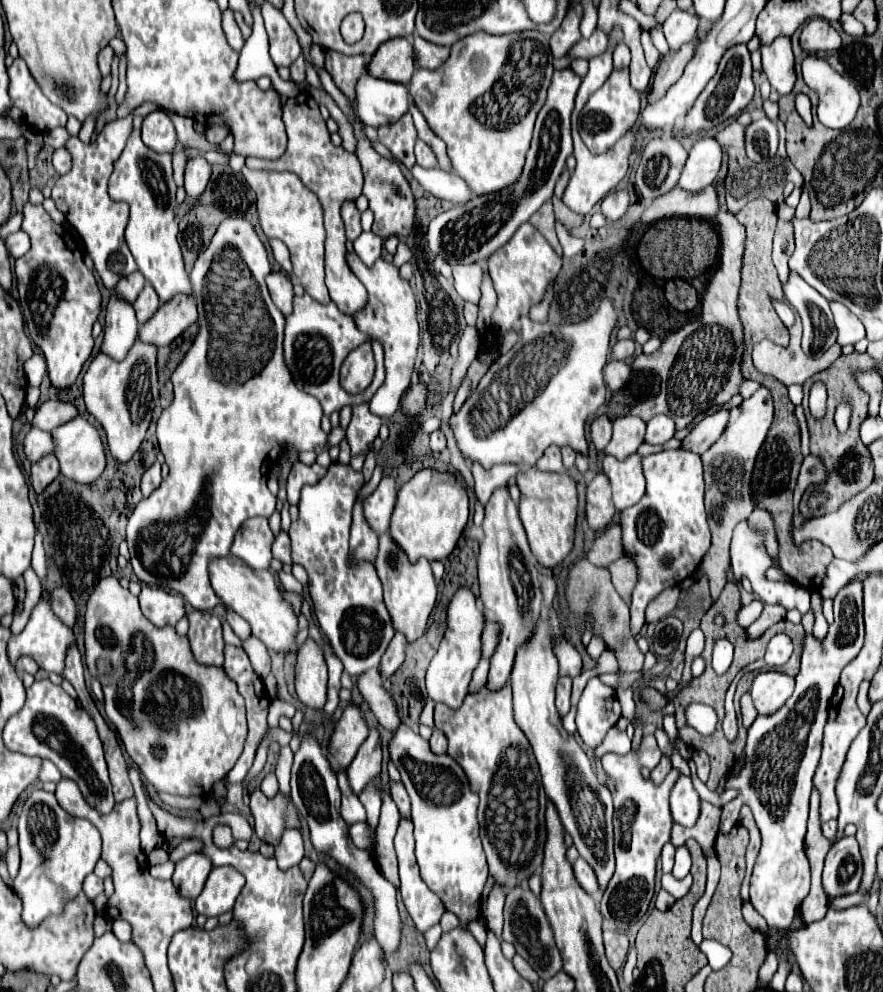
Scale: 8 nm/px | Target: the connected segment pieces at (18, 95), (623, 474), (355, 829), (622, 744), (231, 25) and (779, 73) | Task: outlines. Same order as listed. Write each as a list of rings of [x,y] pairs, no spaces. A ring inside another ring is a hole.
[[[22,57],[14,59],[14,63],[8,67],[8,75],[14,107],[24,113],[24,123],[30,129],[44,133],[58,125],[66,125],[66,113],[46,99],[38,83],[34,83],[34,77],[30,77],[30,71]]]
[[[610,455],[602,459],[602,471],[610,479],[612,499],[616,511],[622,511],[630,505],[636,505],[644,495],[644,475],[640,465],[640,455],[630,455],[624,461],[618,461]]]
[[[362,821],[362,823],[354,823],[350,827],[350,839],[354,843],[354,847],[358,849],[366,849],[368,843],[370,843],[370,833],[368,833],[368,823]]]
[[[612,727],[606,733],[606,739],[600,743],[600,747],[594,749],[594,759],[600,759],[604,753],[628,753],[630,751],[630,737],[624,731],[618,731],[616,727]]]
[[[232,9],[222,11],[222,29],[224,29],[224,33],[226,33],[226,39],[228,39],[230,47],[232,47],[234,51],[240,51],[242,45],[244,45],[244,37],[242,37],[242,33],[240,33],[238,23],[234,21]]]
[[[778,37],[770,45],[760,49],[762,53],[762,73],[768,77],[772,89],[780,95],[792,93],[796,73],[794,73],[794,53],[790,47],[790,37]]]

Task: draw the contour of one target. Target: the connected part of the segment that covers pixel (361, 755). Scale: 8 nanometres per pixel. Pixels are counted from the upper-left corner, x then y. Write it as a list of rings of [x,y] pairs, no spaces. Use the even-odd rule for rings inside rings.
[[[370,731],[366,741],[360,745],[354,761],[348,767],[348,783],[354,795],[360,795],[366,785],[380,773],[382,763],[382,741],[378,731]]]

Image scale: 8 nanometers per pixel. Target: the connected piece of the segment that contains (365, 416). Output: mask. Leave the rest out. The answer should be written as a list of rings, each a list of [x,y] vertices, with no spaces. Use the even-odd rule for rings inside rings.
[[[368,403],[356,405],[352,409],[354,409],[354,413],[352,413],[352,421],[346,429],[346,441],[350,445],[352,457],[360,455],[360,453],[366,455],[370,451],[370,445],[378,437],[378,429],[380,429],[382,421],[378,415],[370,413]]]

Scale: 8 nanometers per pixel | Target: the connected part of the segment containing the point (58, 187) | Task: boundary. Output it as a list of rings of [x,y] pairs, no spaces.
[[[132,115],[108,123],[90,145],[84,145],[78,137],[70,137],[64,147],[72,155],[72,171],[66,173],[64,177],[58,177],[52,189],[52,199],[56,207],[66,215],[68,223],[82,237],[106,289],[114,289],[122,277],[138,271],[138,265],[134,263],[134,257],[130,255],[130,249],[124,241],[128,207],[126,203],[112,201],[106,189],[108,177],[112,175],[114,163],[118,161],[130,131],[132,131]]]

